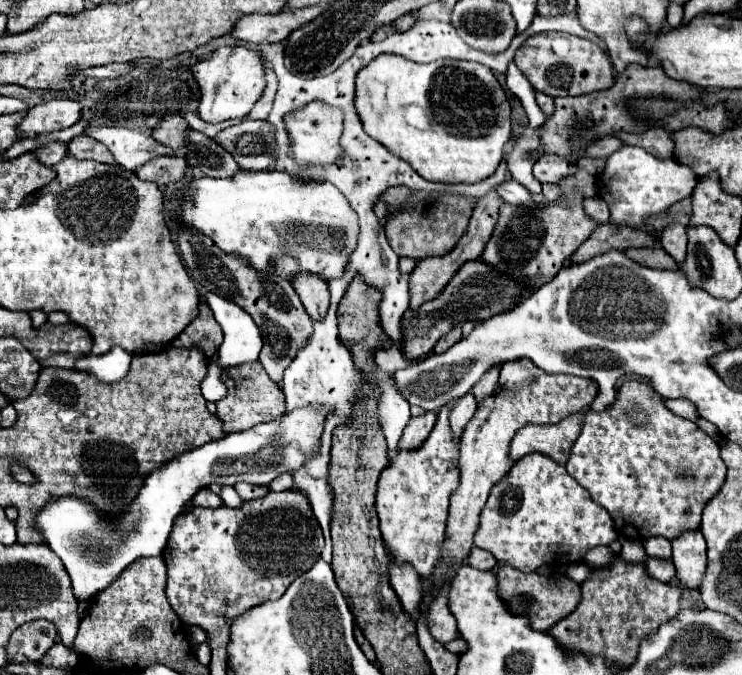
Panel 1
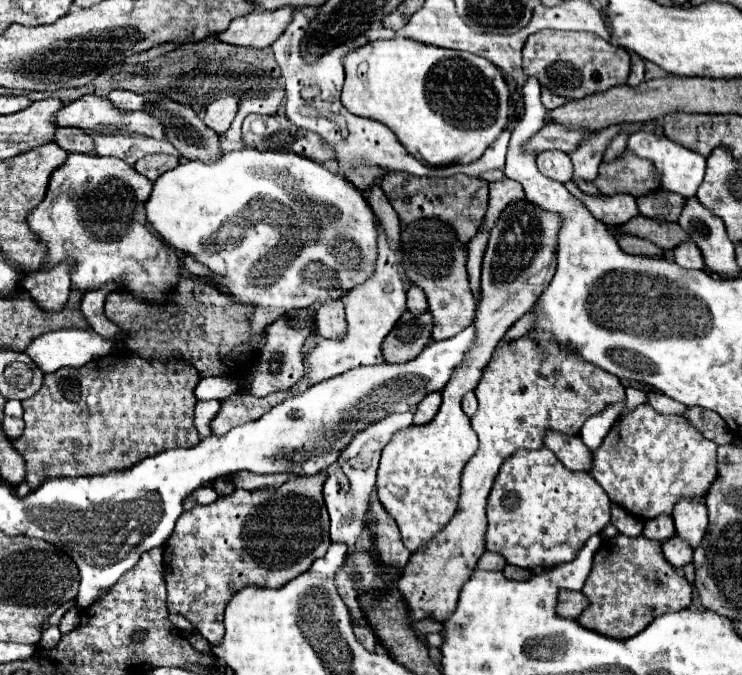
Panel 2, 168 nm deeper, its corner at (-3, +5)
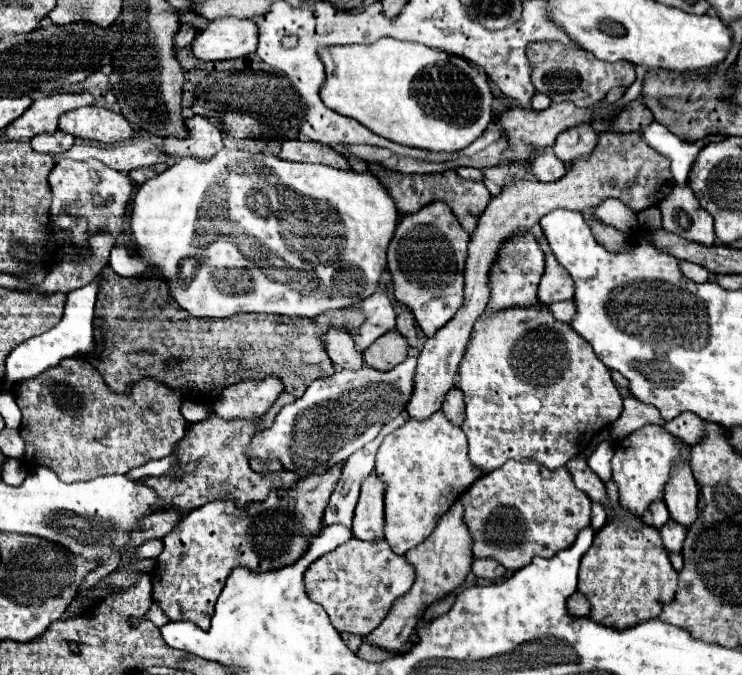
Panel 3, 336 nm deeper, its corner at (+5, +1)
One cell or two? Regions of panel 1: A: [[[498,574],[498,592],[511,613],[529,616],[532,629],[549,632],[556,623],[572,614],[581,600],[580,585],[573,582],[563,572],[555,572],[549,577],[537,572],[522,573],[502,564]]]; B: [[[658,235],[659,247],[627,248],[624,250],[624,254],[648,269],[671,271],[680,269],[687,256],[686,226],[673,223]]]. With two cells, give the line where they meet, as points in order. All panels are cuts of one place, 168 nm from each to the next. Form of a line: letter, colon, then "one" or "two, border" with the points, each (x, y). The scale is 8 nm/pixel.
A: one
B: two, border (659, 247), (670, 256), (679, 266)

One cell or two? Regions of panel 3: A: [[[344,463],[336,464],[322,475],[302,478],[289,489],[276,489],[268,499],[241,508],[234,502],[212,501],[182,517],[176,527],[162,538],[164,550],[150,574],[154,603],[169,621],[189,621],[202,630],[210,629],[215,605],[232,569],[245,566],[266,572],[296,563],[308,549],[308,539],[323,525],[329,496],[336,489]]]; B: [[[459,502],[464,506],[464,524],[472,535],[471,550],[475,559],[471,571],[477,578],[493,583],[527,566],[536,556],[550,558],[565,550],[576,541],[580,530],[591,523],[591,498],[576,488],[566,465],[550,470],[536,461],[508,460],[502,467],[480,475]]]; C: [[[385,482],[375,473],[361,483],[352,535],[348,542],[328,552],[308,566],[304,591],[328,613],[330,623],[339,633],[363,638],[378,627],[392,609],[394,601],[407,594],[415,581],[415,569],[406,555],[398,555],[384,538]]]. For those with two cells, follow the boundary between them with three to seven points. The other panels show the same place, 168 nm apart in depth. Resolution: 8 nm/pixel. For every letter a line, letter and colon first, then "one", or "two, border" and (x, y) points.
A: one
B: two, border (475, 559), (495, 559), (508, 573)
C: two, border (353, 538), (356, 537), (370, 542), (384, 539)

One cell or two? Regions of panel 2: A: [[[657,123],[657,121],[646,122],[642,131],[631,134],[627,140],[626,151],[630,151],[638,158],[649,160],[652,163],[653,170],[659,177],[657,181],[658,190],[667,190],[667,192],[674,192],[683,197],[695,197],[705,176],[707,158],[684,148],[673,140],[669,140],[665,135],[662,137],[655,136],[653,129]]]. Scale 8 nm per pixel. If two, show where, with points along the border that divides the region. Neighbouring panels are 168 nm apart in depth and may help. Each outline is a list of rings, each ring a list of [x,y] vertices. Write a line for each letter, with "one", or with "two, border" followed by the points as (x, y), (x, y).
A: one

